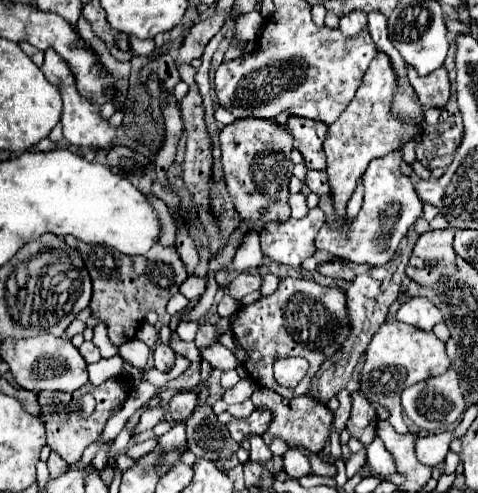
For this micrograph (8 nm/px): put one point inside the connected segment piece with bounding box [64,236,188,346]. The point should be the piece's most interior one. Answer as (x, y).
(124, 292)

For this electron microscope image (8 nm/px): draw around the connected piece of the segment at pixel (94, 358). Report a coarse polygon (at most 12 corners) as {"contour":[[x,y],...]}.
{"contour":[[84,342],[78,350],[84,360],[98,362],[100,352],[92,342]]}

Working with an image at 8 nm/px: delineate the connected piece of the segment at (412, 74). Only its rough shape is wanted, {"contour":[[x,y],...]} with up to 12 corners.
{"contour":[[446,68],[408,80],[422,106],[446,106],[450,80]]}

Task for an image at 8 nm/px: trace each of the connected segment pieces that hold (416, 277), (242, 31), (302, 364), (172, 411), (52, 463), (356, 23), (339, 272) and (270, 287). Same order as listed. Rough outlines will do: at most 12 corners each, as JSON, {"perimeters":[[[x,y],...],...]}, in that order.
{"perimeters":[[[452,228],[414,244],[408,278],[422,286],[454,272]],[[258,8],[236,20],[236,40],[254,42],[264,18]],[[302,358],[274,362],[276,382],[296,387],[306,376]],[[178,392],[168,402],[174,422],[190,418],[198,404],[194,392]],[[50,452],[48,468],[50,476],[60,476],[66,472],[68,464]],[[366,12],[340,16],[344,36],[358,34],[368,24]],[[342,260],[320,264],[320,274],[352,280],[354,270]],[[266,274],[260,288],[262,296],[272,294],[280,278]]]}

